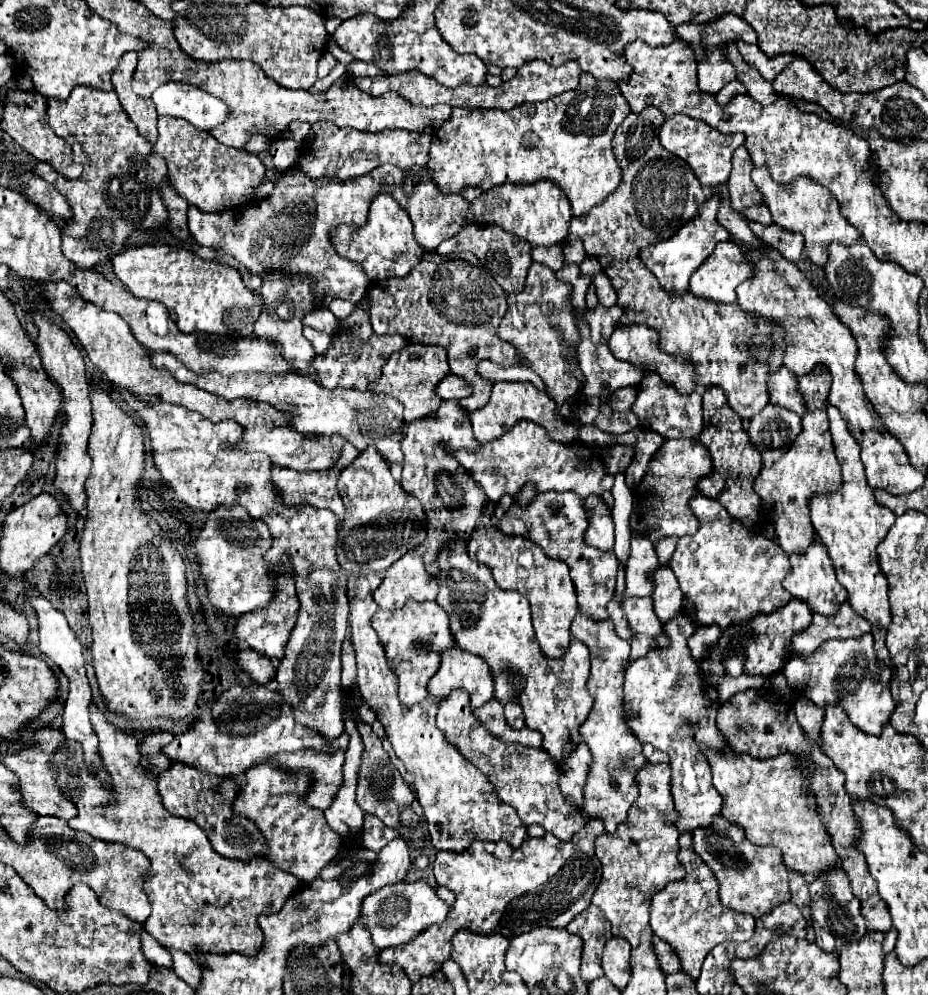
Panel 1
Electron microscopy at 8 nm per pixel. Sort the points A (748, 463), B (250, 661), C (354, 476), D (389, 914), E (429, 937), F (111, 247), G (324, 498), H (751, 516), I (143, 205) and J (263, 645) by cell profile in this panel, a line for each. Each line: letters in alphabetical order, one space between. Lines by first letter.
A H
B
C
D
E
F I
G
J

